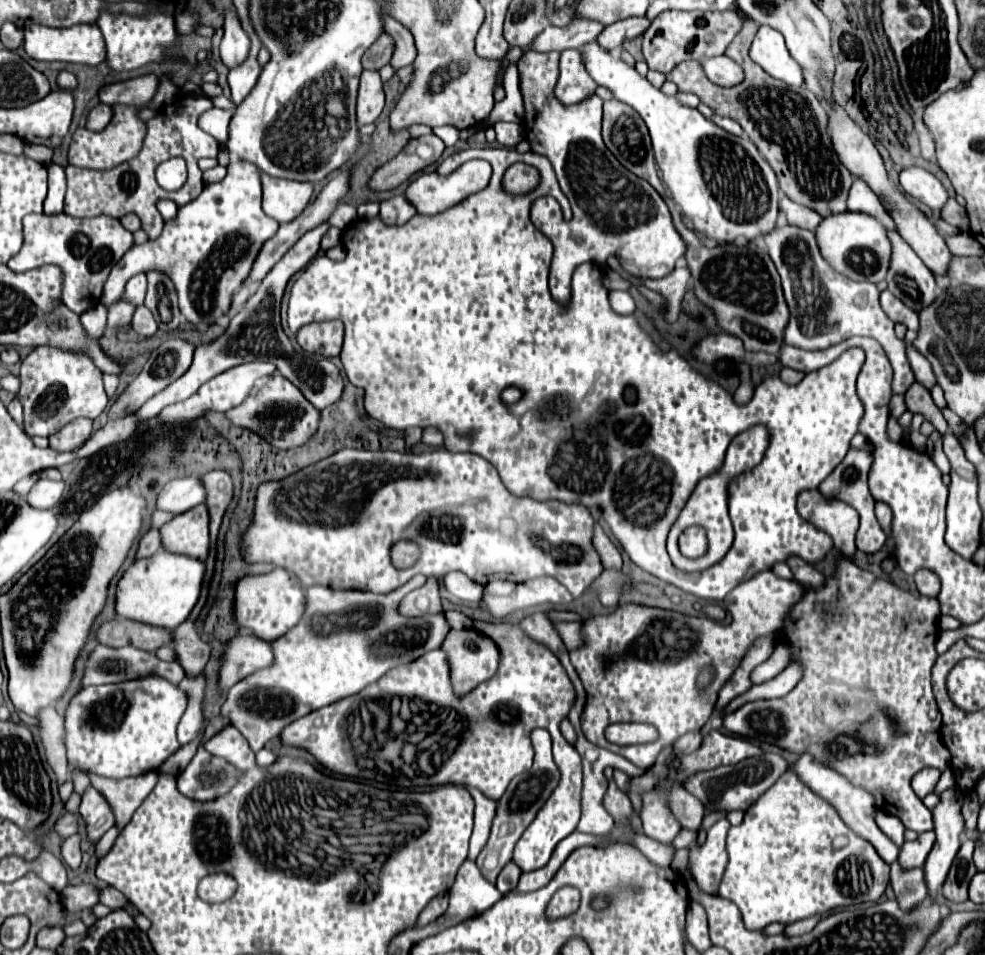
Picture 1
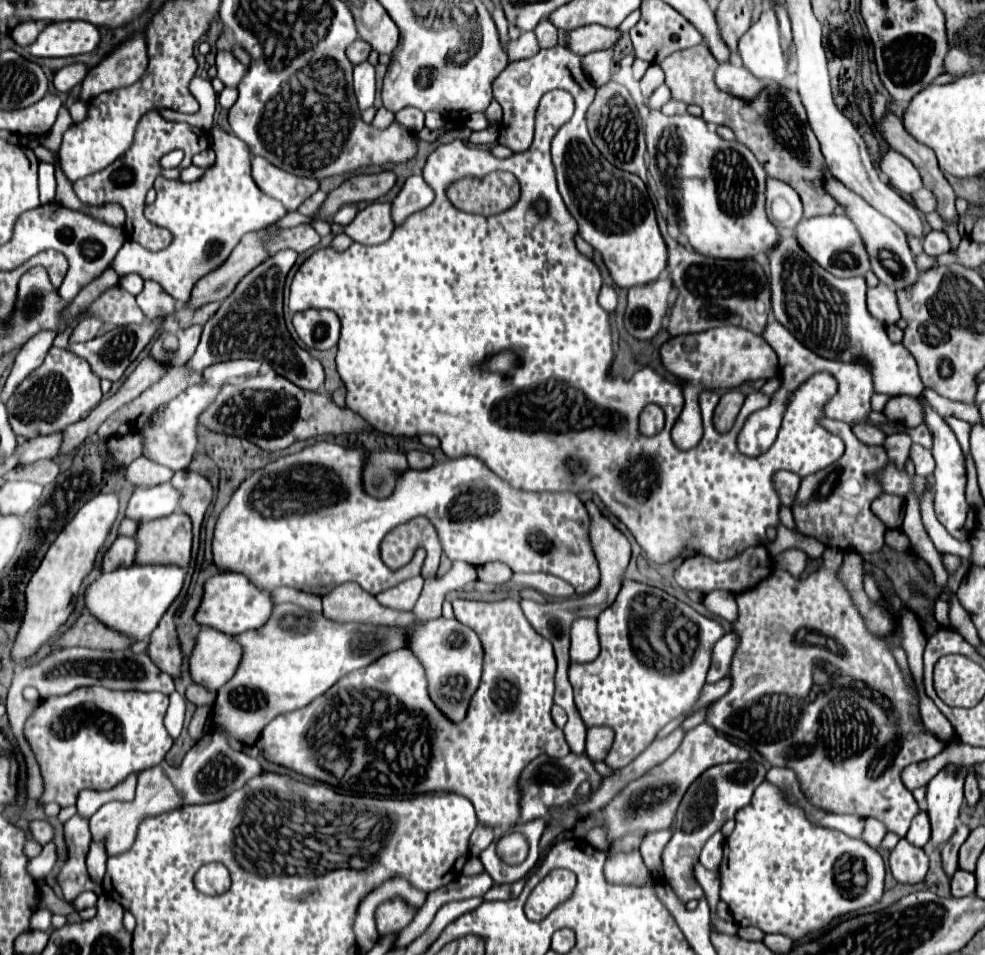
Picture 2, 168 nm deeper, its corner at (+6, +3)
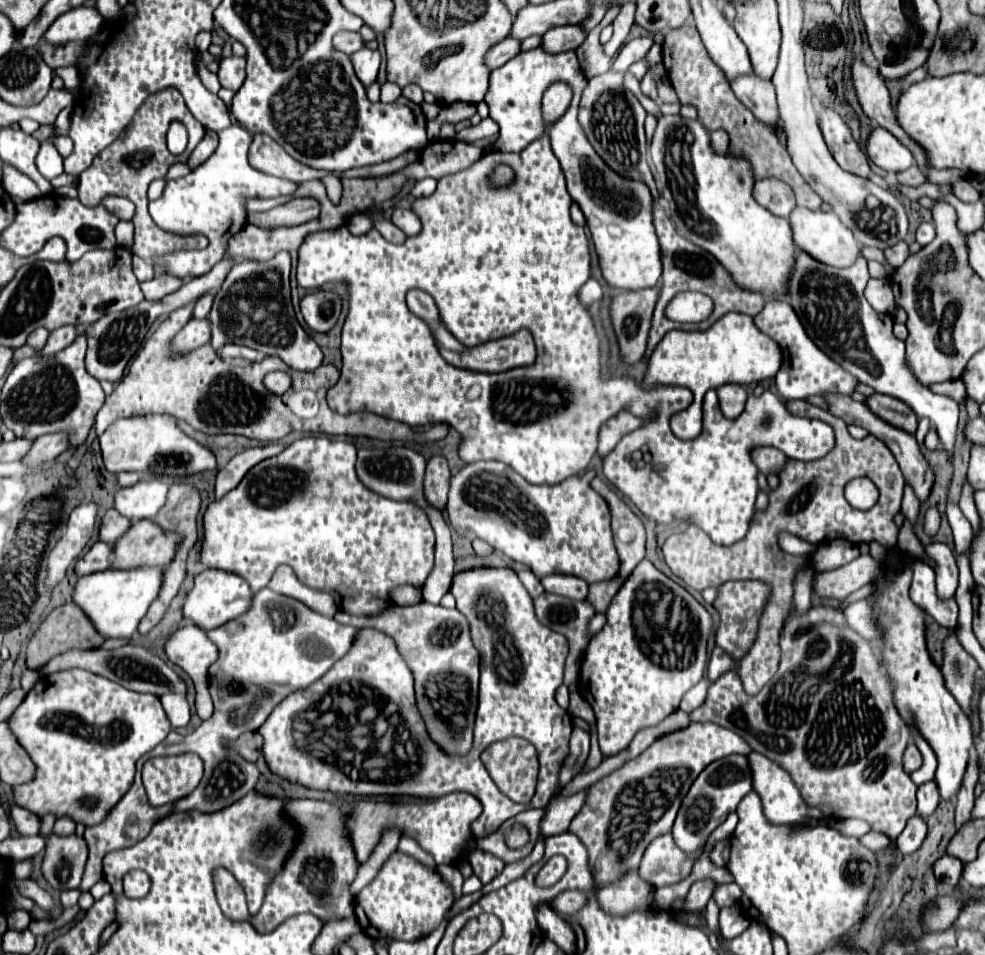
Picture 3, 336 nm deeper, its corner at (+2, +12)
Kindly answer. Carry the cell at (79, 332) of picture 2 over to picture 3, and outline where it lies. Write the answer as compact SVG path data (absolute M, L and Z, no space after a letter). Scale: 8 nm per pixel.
M62 326L58 330L52 330L50 338L48 338L48 344L44 346L42 354L54 354L54 352L66 348L72 340L76 340L76 336L78 336L76 326Z

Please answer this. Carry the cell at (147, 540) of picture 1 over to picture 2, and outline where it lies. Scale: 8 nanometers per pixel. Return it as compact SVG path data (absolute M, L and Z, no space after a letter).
M116 537L116 541L104 553L100 571L108 573L120 567L128 567L130 563L134 563L134 555L136 555L136 541L132 537Z

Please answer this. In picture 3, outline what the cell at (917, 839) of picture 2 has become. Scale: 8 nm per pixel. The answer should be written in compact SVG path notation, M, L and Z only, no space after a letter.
M928 782L928 784L922 784L918 788L918 812L922 818L928 818L934 814L936 806L940 804L940 794L938 794L938 788L936 788L936 782Z

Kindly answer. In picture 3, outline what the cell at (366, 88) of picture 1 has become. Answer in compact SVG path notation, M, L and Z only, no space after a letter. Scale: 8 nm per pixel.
M358 50L352 56L352 64L354 64L354 72L360 78L360 82L368 88L372 82L376 82L378 76L378 68L380 68L380 52L378 50Z

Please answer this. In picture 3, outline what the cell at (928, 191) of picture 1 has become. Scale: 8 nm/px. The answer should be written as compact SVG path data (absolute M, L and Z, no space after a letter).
M880 126L872 130L866 150L870 160L888 172L904 172L910 166L914 166L912 152L898 138L894 138L888 130Z

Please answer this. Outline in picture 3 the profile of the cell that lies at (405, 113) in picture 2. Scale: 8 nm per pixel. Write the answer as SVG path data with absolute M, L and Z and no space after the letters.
M406 86L404 90L402 90L402 96L404 98L408 98L408 100L412 100L412 102L416 102L416 104L424 104L424 94L422 94L422 90L418 88L418 86Z

